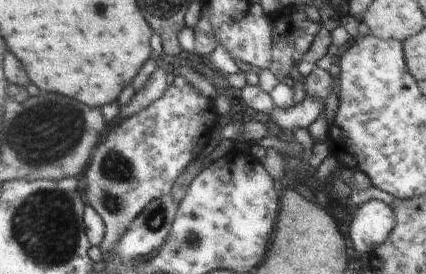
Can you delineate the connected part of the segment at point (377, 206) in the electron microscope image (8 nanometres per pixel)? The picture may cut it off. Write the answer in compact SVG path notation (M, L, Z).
M369 200L355 207L349 239L358 255L369 254L385 242L396 226L396 213L381 200Z

